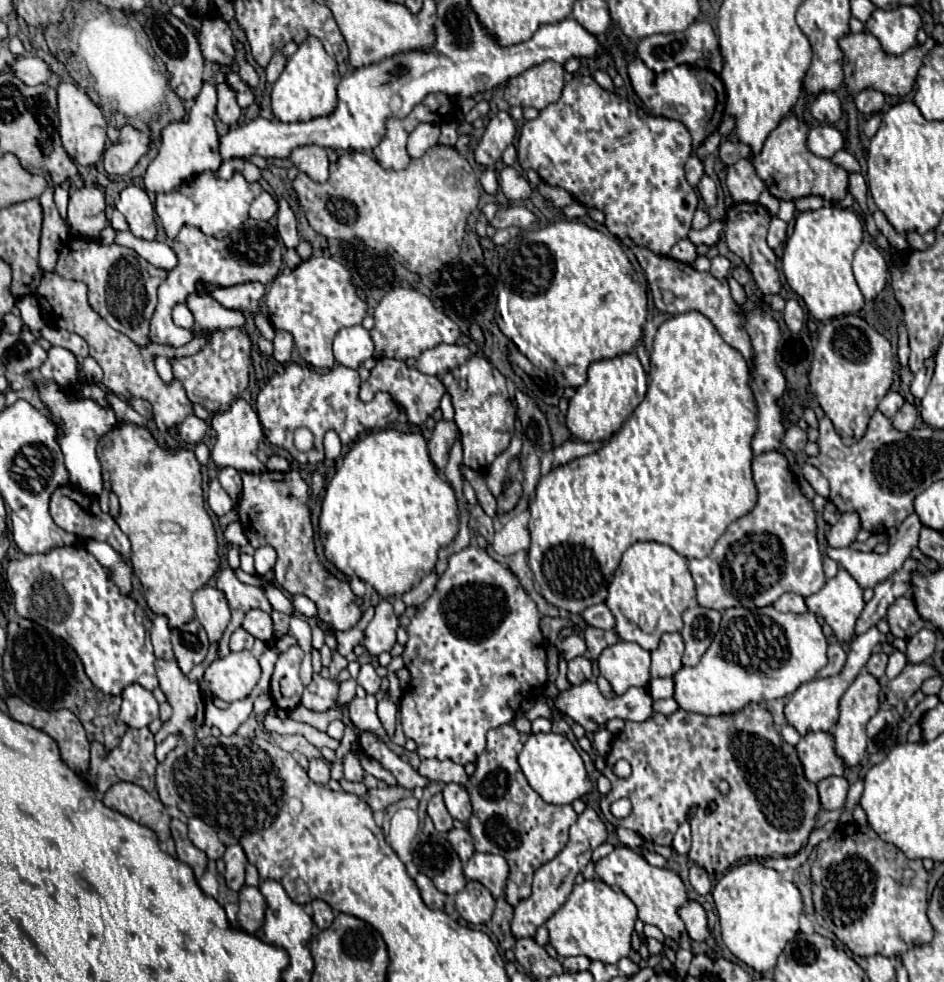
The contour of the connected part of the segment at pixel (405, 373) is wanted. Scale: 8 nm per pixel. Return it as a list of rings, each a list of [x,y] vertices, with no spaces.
[[[378,359],[376,367],[370,371],[370,377],[360,385],[358,397],[360,401],[370,401],[370,397],[378,391],[390,393],[390,397],[404,409],[408,421],[414,425],[424,423],[440,407],[440,399],[446,393],[438,377],[430,377],[430,375],[420,373],[418,369],[410,369],[406,367],[404,361],[398,361],[398,359]]]

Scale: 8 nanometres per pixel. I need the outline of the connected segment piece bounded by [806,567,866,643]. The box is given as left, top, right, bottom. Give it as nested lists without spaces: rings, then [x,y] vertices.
[[[840,567],[836,577],[828,579],[818,593],[806,597],[806,607],[816,617],[822,615],[822,619],[836,633],[838,641],[848,643],[854,635],[856,617],[866,605],[862,593],[864,591],[856,583],[856,579]]]

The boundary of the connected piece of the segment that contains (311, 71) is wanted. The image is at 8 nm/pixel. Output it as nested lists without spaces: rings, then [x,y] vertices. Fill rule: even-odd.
[[[308,37],[304,43],[300,43],[298,51],[288,59],[282,75],[272,87],[272,95],[270,95],[272,113],[284,123],[310,121],[316,117],[332,115],[338,105],[338,95],[336,95],[338,81],[340,81],[340,73],[336,61],[324,51],[324,47],[316,37]]]

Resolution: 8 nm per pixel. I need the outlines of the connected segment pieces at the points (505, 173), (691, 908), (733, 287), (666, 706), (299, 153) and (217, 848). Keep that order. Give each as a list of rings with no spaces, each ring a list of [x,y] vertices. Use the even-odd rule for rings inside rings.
[[[504,167],[504,169],[498,173],[498,183],[500,183],[500,189],[504,191],[504,195],[506,195],[510,201],[528,199],[530,193],[532,193],[530,183],[528,183],[514,167]]]
[[[686,901],[680,909],[678,909],[680,919],[686,925],[686,933],[690,935],[690,939],[694,941],[704,941],[710,937],[708,931],[708,923],[706,923],[706,911],[698,901]]]
[[[732,275],[728,277],[728,285],[730,285],[730,293],[732,293],[732,297],[734,297],[734,301],[738,303],[738,305],[742,305],[744,301],[746,301],[746,293],[744,293],[744,289],[742,289],[742,285],[736,281],[736,279],[732,279]]]
[[[673,698],[655,700],[653,709],[656,712],[663,713],[664,715],[671,715],[679,709],[678,704]]]
[[[318,145],[296,147],[290,155],[290,161],[298,171],[306,173],[316,183],[324,183],[328,179],[328,155],[324,147]]]
[[[198,817],[188,819],[188,837],[198,849],[202,849],[208,855],[208,859],[216,861],[224,855],[226,849],[224,843],[218,839],[216,831],[210,825],[206,825],[202,819]]]

